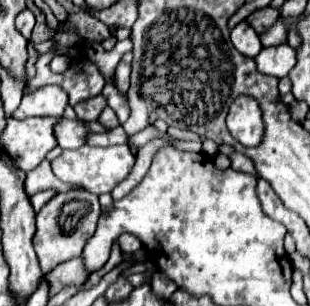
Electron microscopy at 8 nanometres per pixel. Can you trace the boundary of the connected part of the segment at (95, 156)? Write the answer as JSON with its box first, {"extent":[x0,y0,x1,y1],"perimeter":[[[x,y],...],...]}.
{"extent":[52,145,134,195],"perimeter":[[[82,145],[80,149],[64,151],[60,157],[52,161],[52,171],[60,181],[70,181],[94,195],[110,193],[122,179],[128,177],[132,167],[134,167],[134,153],[130,151],[128,145],[112,145],[112,147]]]}

